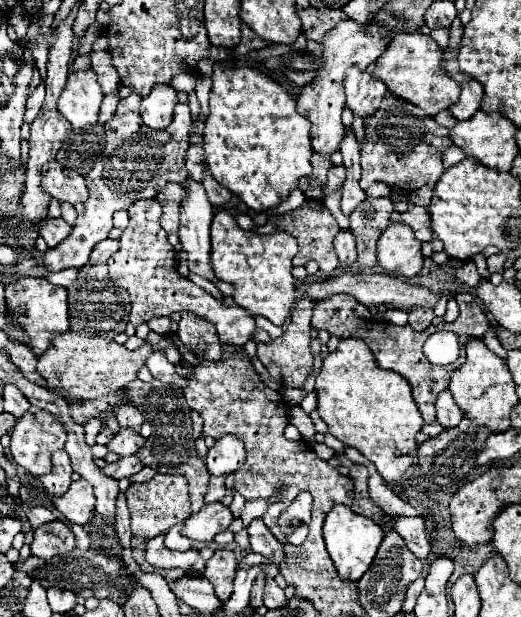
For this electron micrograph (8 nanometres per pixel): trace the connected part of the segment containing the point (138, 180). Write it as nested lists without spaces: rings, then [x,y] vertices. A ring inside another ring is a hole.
[[[128,95],[126,99],[120,99],[118,111],[104,125],[106,147],[102,159],[94,163],[92,171],[86,175],[86,185],[90,191],[90,197],[84,203],[86,211],[76,219],[70,237],[66,237],[58,247],[52,247],[44,253],[42,263],[44,267],[48,267],[48,271],[84,267],[94,245],[108,237],[108,231],[112,229],[110,221],[114,211],[128,209],[138,199],[154,199],[158,191],[166,187],[166,183],[178,183],[180,187],[186,187],[188,171],[184,167],[184,161],[190,145],[190,107],[178,103],[174,111],[174,121],[170,123],[170,127],[166,127],[166,131],[154,131],[146,127],[138,109],[140,97]]]

